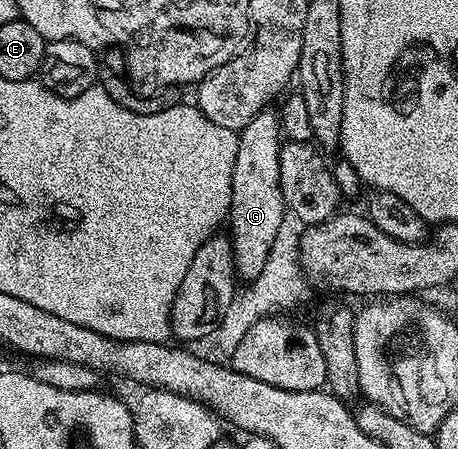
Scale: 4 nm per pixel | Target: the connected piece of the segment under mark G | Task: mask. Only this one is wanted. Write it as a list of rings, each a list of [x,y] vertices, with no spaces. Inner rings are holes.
[[[274,108],[262,109],[243,129],[238,130],[237,159],[233,163],[231,180],[231,207],[229,210],[229,238],[235,257],[235,272],[244,282],[250,283],[261,274],[269,258],[273,241],[280,230],[287,205],[281,195],[281,163],[279,147],[281,130],[279,114]]]

